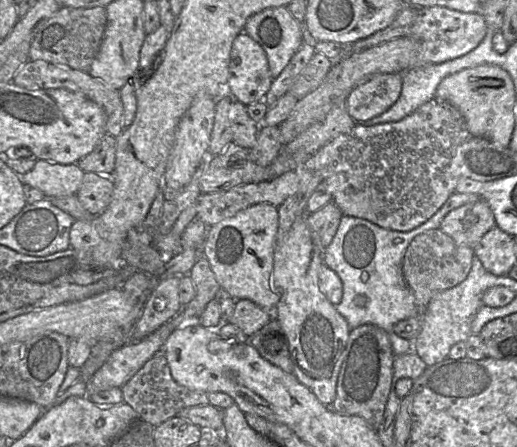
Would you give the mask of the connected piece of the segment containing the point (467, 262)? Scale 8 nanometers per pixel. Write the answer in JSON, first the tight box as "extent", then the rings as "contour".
{"extent":[394,229,475,341],"contour":[[[438,229],[416,236],[409,244],[402,263],[402,274],[415,298],[415,315],[394,325],[394,333],[414,341],[422,327],[422,318],[432,297],[440,291],[460,284],[469,274],[475,256],[474,248],[457,244],[449,235]]]}

